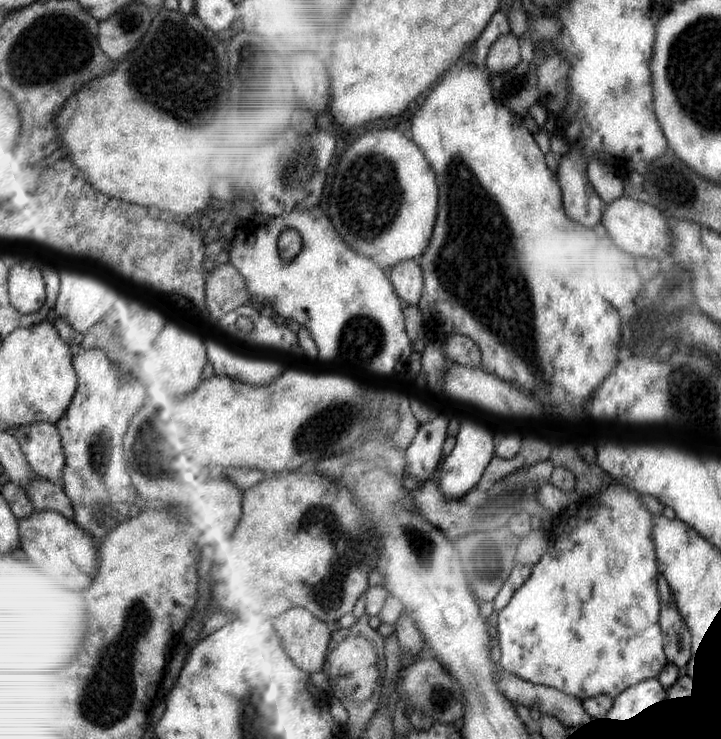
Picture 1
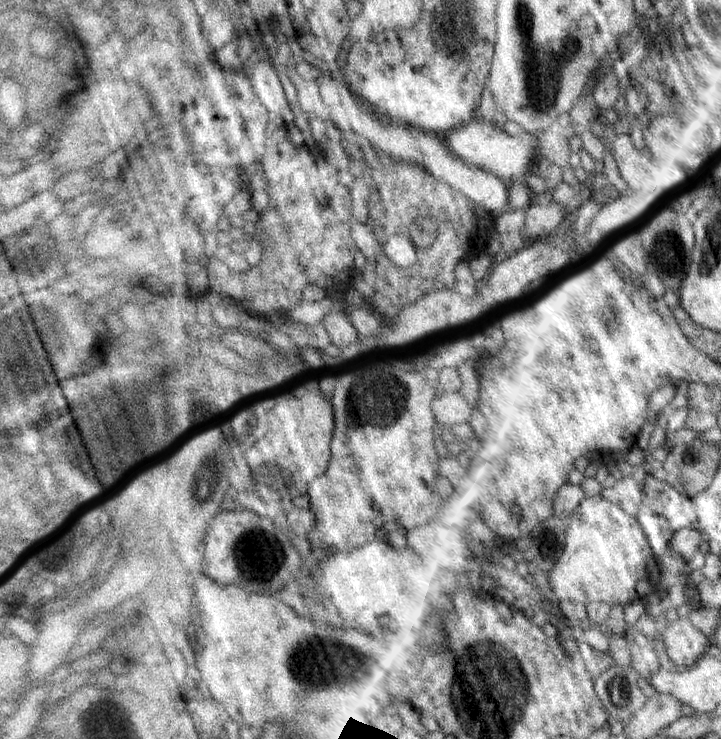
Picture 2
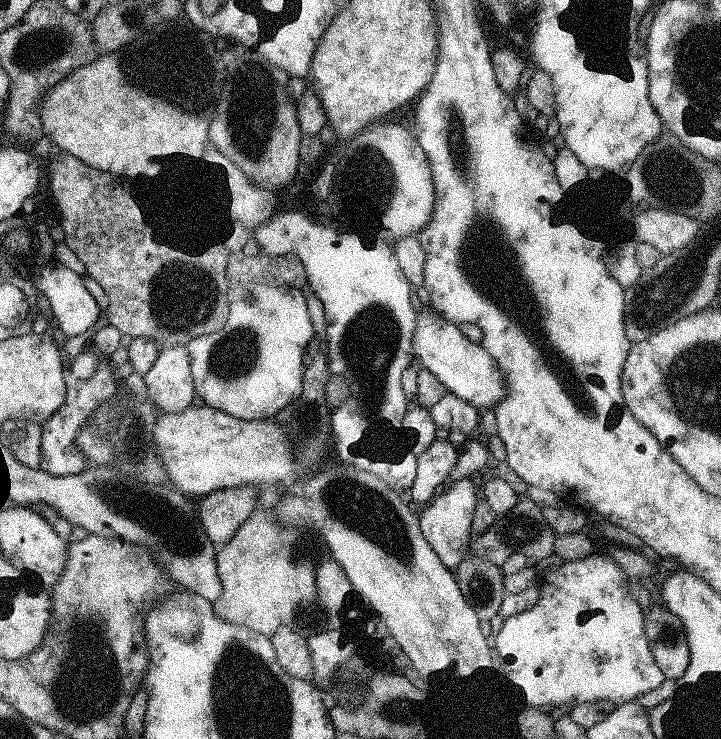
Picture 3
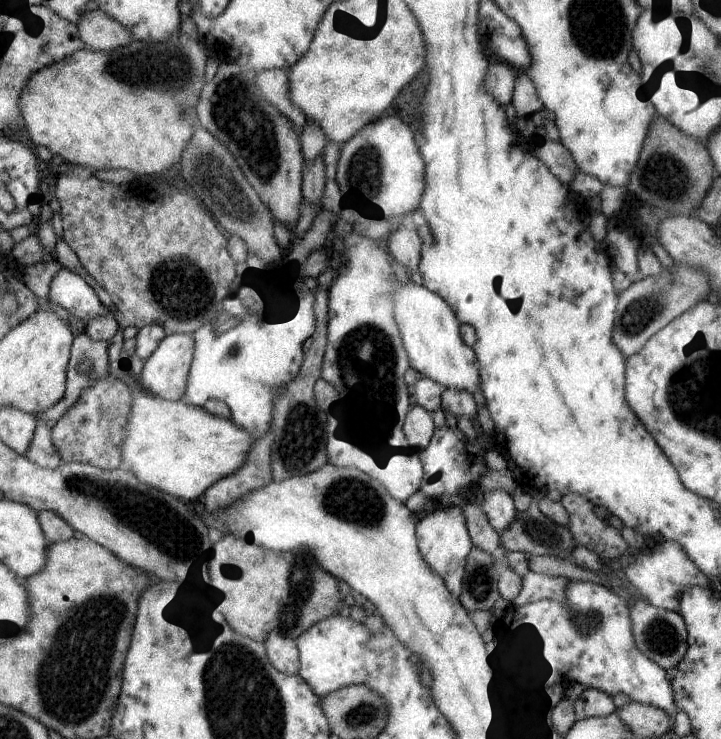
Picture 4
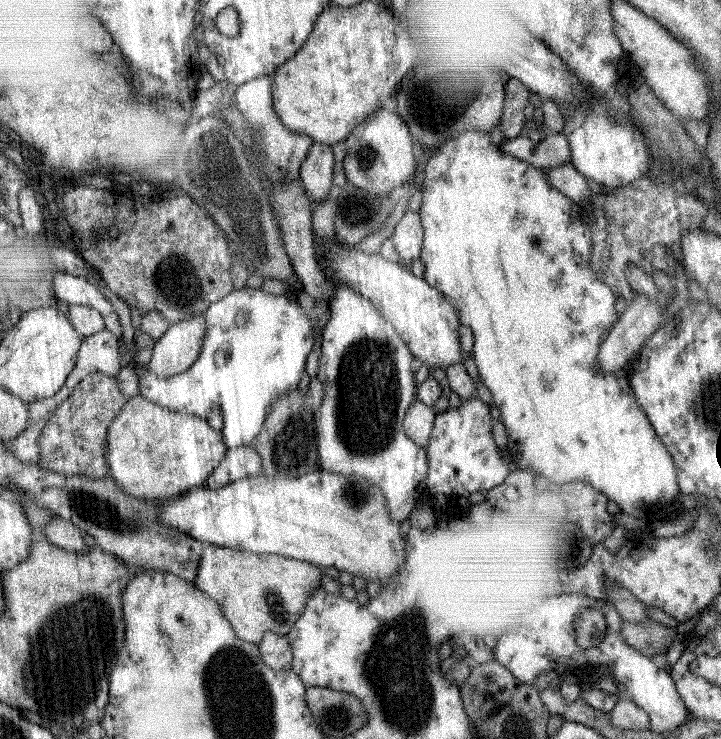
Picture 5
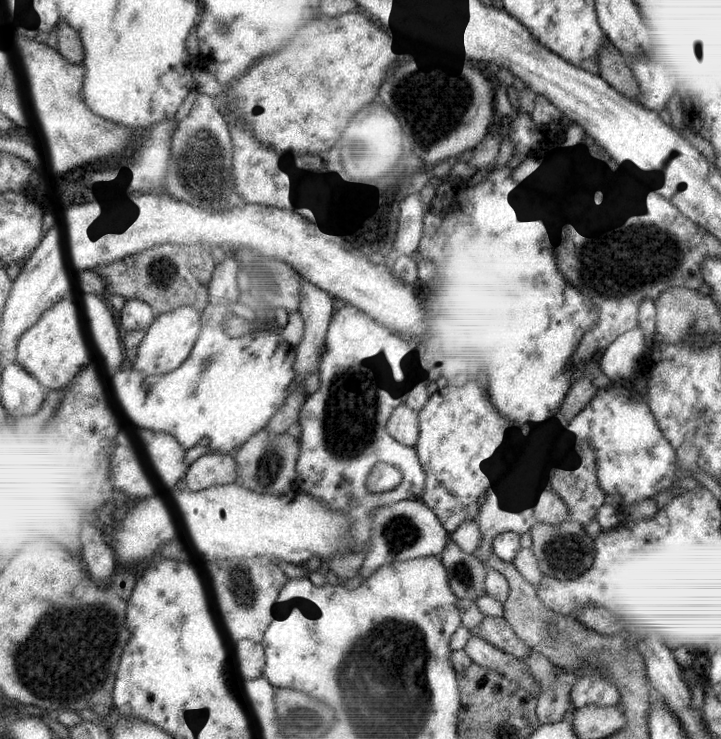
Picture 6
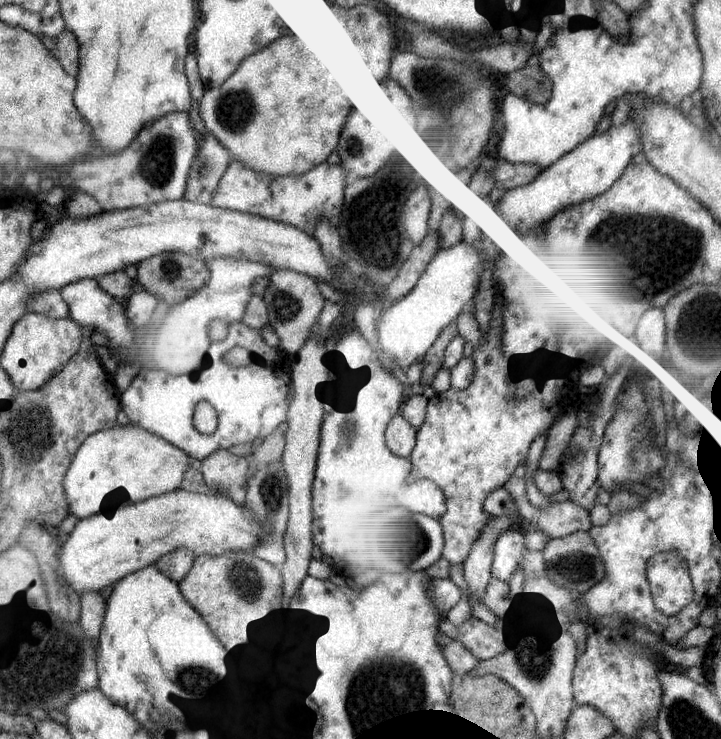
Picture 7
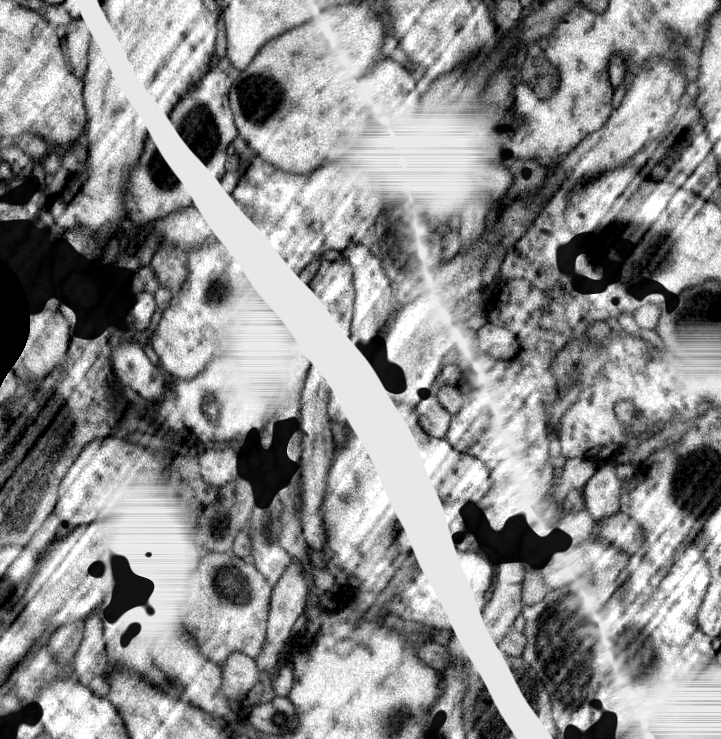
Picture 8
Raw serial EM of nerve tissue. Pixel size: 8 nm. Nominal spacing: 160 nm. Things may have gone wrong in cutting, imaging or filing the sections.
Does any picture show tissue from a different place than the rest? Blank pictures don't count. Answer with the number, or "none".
2

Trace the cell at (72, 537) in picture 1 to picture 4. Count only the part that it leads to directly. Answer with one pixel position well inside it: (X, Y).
(14, 531)

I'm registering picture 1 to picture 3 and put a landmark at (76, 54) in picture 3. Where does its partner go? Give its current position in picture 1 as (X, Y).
(67, 62)

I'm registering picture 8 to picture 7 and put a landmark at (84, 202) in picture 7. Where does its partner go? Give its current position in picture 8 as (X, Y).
(88, 203)

